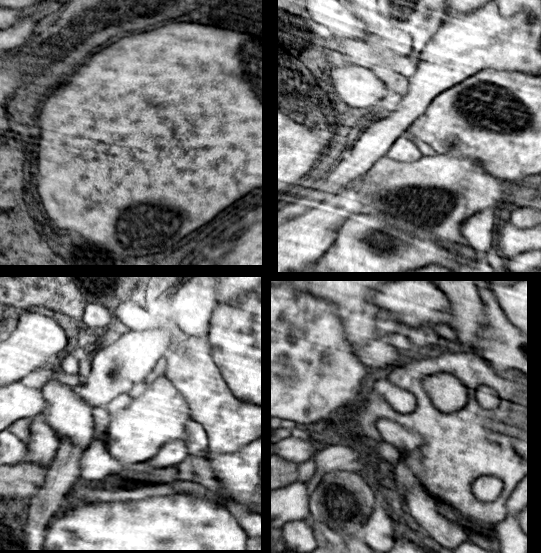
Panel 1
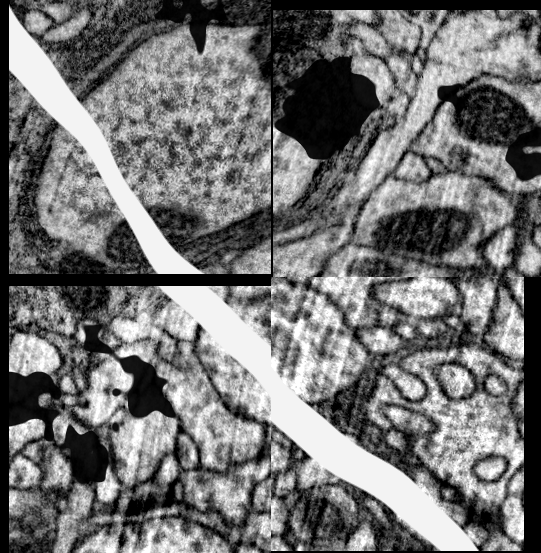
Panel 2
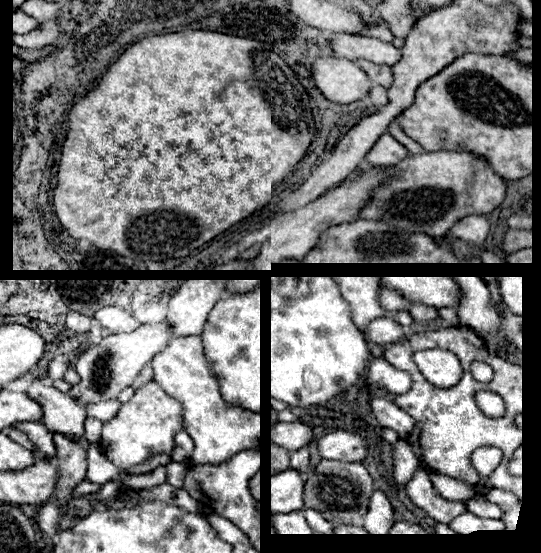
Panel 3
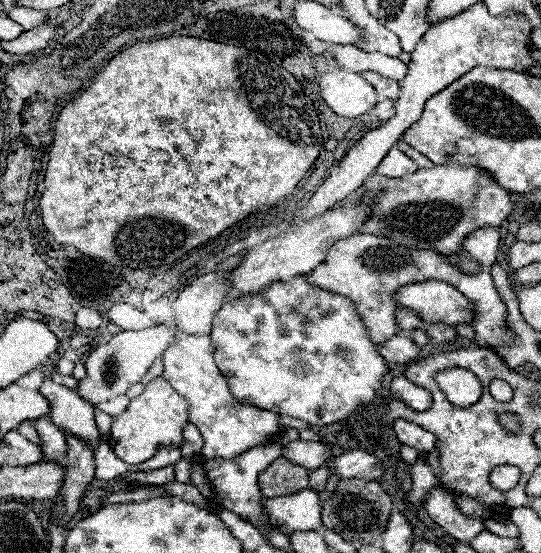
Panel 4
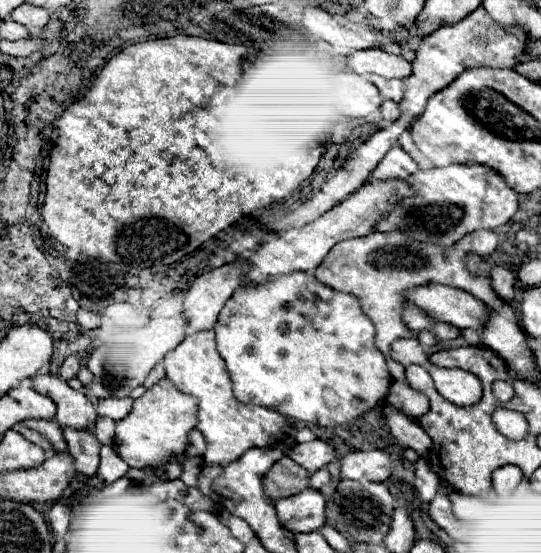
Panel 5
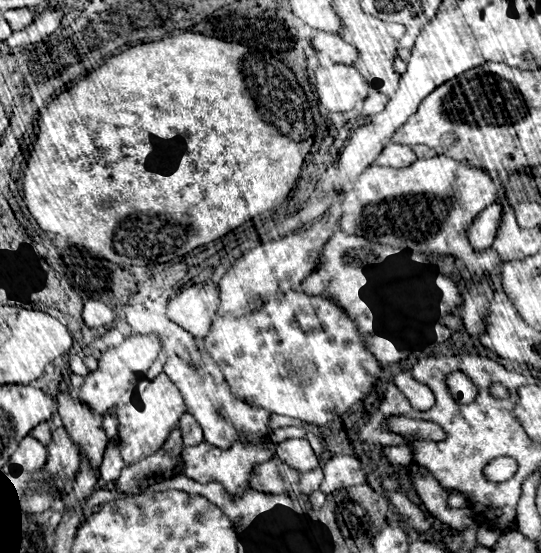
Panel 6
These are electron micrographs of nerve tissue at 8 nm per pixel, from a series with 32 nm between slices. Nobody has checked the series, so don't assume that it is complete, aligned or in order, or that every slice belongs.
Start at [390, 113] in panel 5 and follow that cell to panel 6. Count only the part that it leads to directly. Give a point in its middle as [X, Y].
[377, 102]

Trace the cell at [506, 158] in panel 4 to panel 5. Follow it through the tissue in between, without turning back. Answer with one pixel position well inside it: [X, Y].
[532, 132]

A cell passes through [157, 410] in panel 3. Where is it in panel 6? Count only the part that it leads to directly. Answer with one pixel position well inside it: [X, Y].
[145, 425]

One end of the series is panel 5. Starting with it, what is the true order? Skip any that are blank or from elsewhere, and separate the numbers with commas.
5, 3, 4, 1, 2, 6

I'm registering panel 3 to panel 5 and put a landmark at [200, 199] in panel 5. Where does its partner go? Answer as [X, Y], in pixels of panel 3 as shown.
[212, 192]

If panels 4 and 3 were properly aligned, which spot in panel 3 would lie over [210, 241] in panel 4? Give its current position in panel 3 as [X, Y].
[222, 234]

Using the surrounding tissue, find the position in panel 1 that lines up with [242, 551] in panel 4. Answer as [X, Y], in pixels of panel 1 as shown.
[248, 541]

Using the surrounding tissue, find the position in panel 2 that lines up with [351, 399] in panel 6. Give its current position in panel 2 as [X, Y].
[339, 381]

